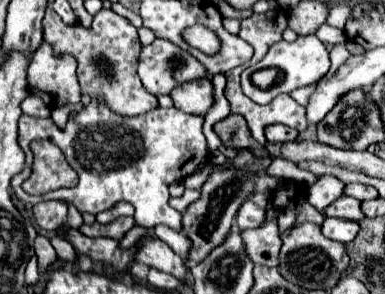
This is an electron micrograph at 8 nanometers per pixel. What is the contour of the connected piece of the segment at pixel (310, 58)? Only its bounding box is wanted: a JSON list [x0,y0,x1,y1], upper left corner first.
[242,36,330,104]

